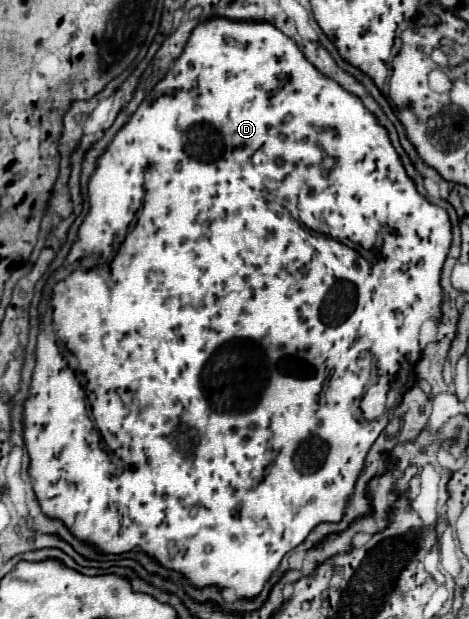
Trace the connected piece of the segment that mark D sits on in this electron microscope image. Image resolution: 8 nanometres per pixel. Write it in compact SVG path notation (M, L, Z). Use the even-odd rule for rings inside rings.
M220 17L220 21L208 21L208 25L198 25L198 27L196 27L196 29L194 29L194 31L192 31L192 37L190 37L190 39L188 39L188 45L186 45L186 47L184 47L184 53L182 53L182 55L180 55L180 57L178 57L178 59L176 59L176 65L174 65L174 69L170 69L170 71L168 71L168 77L164 77L164 81L160 81L160 85L156 85L156 87L154 87L154 89L152 89L152 93L150 93L150 95L148 95L148 97L146 97L146 99L144 99L144 101L142 101L142 103L140 103L140 107L138 107L138 111L136 111L136 113L134 113L134 115L132 115L132 117L130 117L130 121L128 121L128 123L126 123L126 125L124 125L124 127L122 127L122 129L120 129L120 131L118 131L118 133L116 133L116 137L114 137L114 141L112 141L112 143L110 143L110 145L108 145L108 149L106 149L106 151L104 151L104 155L102 155L102 157L100 157L100 159L98 159L98 169L96 169L96 171L94 171L94 175L92 175L92 179L90 179L90 183L88 183L88 199L90 199L90 213L88 213L88 217L86 217L86 219L84 219L84 223L82 223L82 225L80 225L80 229L78 229L78 235L80 235L80 241L76 241L76 243L74 243L74 245L72 245L72 251L70 251L70 255L68 255L68 257L70 257L70 259L74 259L74 257L76 257L76 261L80 261L80 263L82 263L82 265L80 265L80 267L78 267L78 269L74 269L74 271L72 271L72 273L70 273L70 275L68 275L68 277L66 277L66 279L64 279L64 281L60 281L60 283L58 283L58 285L54 285L54 289L52 289L52 291L54 291L54 293L52 293L52 309L54 309L54 313L52 313L52 317L54 317L54 325L56 325L56 341L58 341L58 343L52 343L52 345L50 345L50 347L44 347L44 345L42 345L42 343L40 343L40 345L38 345L38 351L36 351L36 369L34 369L34 375L32 375L32 389L30 389L30 397L28 397L28 401L26 401L26 405L24 405L24 443L26 443L26 449L28 449L28 453L30 453L30 477L32 477L32 479L34 479L34 491L36 491L36 497L38 497L38 503L40 503L40 505L42 505L42 511L44 511L44 513L46 513L46 515L48 515L48 517L58 517L58 519L62 519L62 521L64 521L64 523L66 523L66 527L68 527L68 529L70 529L70 531L72 531L72 533L74 533L74 535L76 535L76 537L78 537L78 539L80 539L80 541L92 541L92 543L94 543L94 545L96 545L96 547L98 547L98 549L100 549L100 551L104 551L104 553L126 553L126 551L132 551L132 549L134 549L134 547L136 547L136 545L140 545L140 547L142 547L142 549L144 549L144 551L146 551L146 553L148 553L148 555L150 555L150 557L154 557L154 559L156 559L156 561L160 561L160 563L162 563L162 565L164 565L164 567L170 567L170 569L176 569L176 571L180 571L180 573L184 573L184 575L186 575L186 577L188 577L188 581L190 581L190 583L192 583L192 585L196 585L196 587L206 587L206 585L220 585L220 587L234 587L234 589L236 589L236 595L238 595L238 597L248 597L248 599L250 599L250 597L254 597L254 595L258 595L258 593L260 593L260 591L262 591L262 587L264 587L264 583L266 583L266 581L268 581L268 579L270 579L270 575L272 575L272 573L274 573L274 569L276 569L276 567L278 567L278 565L280 565L280 559L282 559L282 557L284 557L284 555L286 555L286 553L288 553L288 551L290 551L290 549L294 549L294 547L296 547L296 545L298 545L298 543L302 543L302 541L304 541L304 539L306 539L306 535L308 535L308 533L310 533L310 531L312 531L312 527L316 527L316 525L318 525L318 523L322 523L322 521L340 521L340 519L342 519L342 513L344 513L344 505L346 505L346 501L348 501L348 497L350 497L350 495L352 495L352 489L354 489L354 483L356 483L356 477L358 477L358 475L360 475L360 469L362 469L362 467L364 467L364 457L366 457L366 453L368 453L368 449L370 449L370 445L372 445L372 441L376 441L376 437L378 437L378 435L380 435L380 429L384 429L384 425L388 425L388 421L386 421L386 419L384 419L384 417L382 417L382 413L384 413L384 409L386 409L386 393L388 393L388 389L390 389L390 381L392 381L392 377L394 377L394 375L396 375L396 373L398 373L398 367L400 367L400 361L404 361L404 357L406 357L406 355L410 355L410 357L412 357L412 355L414 355L414 359L420 359L420 343L418 343L418 329L420 329L420 325L422 325L422 321L426 321L426 319L428 319L428 317L434 317L434 319L436 319L436 317L440 317L440 305L442 305L442 287L440 287L440 269L442 269L442 265L444 265L444 259L446 259L446 255L448 255L448 245L450 245L450 241L452 241L452 231L450 231L450 219L448 219L448 213L446 213L446 211L444 211L444 209L442 209L442 207L436 207L436 205L432 205L432 203L428 203L428 201L426 201L426 199L424 199L424 197L422 197L422 195L420 195L420 193L418 193L418 191L416 191L416 187L414 187L414 185L412 185L412 179L410 179L410 177L408 177L408 175L406 175L406 173L404 173L404 167L402 167L402 163L400 163L400 159L398 159L398 153L396 153L396 151L394 151L394 147L392 147L392 143L390 143L390 139L388 139L388 131L386 131L386 129L384 129L384 127L382 127L382 125L380 125L380 123L378 123L378 121L376 121L376 117L372 117L372 113L368 113L368 109L366 109L366 107L364 107L364 105L362 105L362 101L360 101L360 99L358 99L358 97L356 97L356 95L352 95L352 93L348 93L348 91L344 91L344 89L342 89L342 87L340 87L340 85L338 85L338 83L336 83L336 81L332 81L332 79L328 79L328 77L326 77L326 75L322 75L322 73L320 73L320 71L318 71L318 69L316 69L316 67L314 67L314 65L312 65L312 63L308 63L308 61L306 61L306 57L304 57L304 55L302 55L302 51L300 51L300 49L298 49L298 45L296 45L296 43L294 43L294 41L292 41L292 39L290 39L290 37L286 37L286 35L284 35L284 33L280 33L280 29L276 29L276 27L274 27L274 25L272 25L272 23L242 23L242 21L240 21L240 23L238 23L238 21L224 21L224 19L222 19L222 17ZM280 133L282 133L282 135L286 135L286 141L282 141L282 139L280 139ZM264 179L276 179L276 181L278 181L278 191L276 191L276 197L278 197L278 199L282 199L282 205L284 205L284 207L286 207L286 209L288 209L288 213L290 213L290 215L292 215L292 217L294 217L294 219L296 219L296 221L300 221L300 223L304 223L304 225L306 225L306 227L308 227L308 229L304 229L304 227L302 227L302 225L300 225L300 223L284 223L284 225L282 225L282 223L278 223L278 225L276 225L276 223L274 223L274 225L272 225L272 201L276 201L276 197L274 197L274 193L268 193L268 191L266 191L266 189L264 189L264 185L262 185L262 183L264 183ZM362 179L364 179L364 181L366 181L366 179L368 179L368 185L370 185L370 187L362 187L362 183L360 183L360 187L358 187L358 183L356 183L356 181L362 181ZM380 231L382 231L382 239L384 239L384 245L382 245L382 257L380 257L380 259L378 259L378 263L370 263L370 261L366 261L366 259L364 259L364 257L362 257L362 255L360 255L360 253L358 253L358 251L354 251L354 249L350 249L350 247L346 247L346 245L342 245L342 243L338 243L338 241L336 241L336 239L330 239L330 237L346 237L346 239L350 239L350 241L352 241L352 243L356 243L356 245L360 245L360 247L362 247L362 249L372 249L372 247L374 247L374 245L376 245L376 241L378 241L378 235L380 235ZM242 257L250 257L250 261L252 261L252 269L248 269L248 271L246 271L246 269L240 269L240 271L238 271L238 263L240 263L240 261L242 261ZM374 265L376 265L376 269L381 269L381 270L382 270L382 271L383 271L383 277L381 277L381 285L380 285L380 286L382 286L382 285L383 285L383 288L381 288L381 295L380 295L380 294L379 294L379 293L380 293L380 292L379 292L379 291L377 291L377 290L376 290L376 289L378 289L378 288L375 288L375 289L374 289L374 287L376 287L376 279L374 279L374 277L372 277L372 273L374 273ZM254 269L256 269L256 271L266 271L266 273L264 273L264 275L268 275L268 271L270 271L270 285L268 285L268 281L264 281L264 277L260 277L260 275L258 275L258 273L252 273L252 271L254 271ZM264 297L268 297L268 299L270 299L270 305L264 305ZM64 347L66 347L66 351L70 351L70 353L72 353L72 355L74 355L74 357L76 357L76 359L78 359L78 367L80 367L80 371L82 371L82 373L84 373L84 377L86 377L86 387L84 387L84 389L82 389L82 385L80 385L80 381L78 381L78 377L76 377L76 369L72 369L72 367L70 367L70 363L68 363L68 353L64 353L64 351L62 351L62 349L64 349ZM374 358L376 358L376 369L380 369L380 373L378 373L378 383L376 383L376 385L370 385L370 387L368 387L368 389L366 389L366 385L368 385L368 381L370 381L370 377L372 377L372 374L373 374L373 372L372 372L372 370L373 370L373 371L374 371ZM325 384L326 384L326 395L328 395L328 401L326 401L326 405L324 405L324 407L320 407L320 409L318 409L318 411L316 411L316 405L318 405L318 393L321 393L321 391L322 391L322 390L323 390L323 388L324 388L324 386L325 386ZM78 401L90 401L90 413L92 413L92 417L94 417L94 421L96 421L96 429L100 429L100 435L102 435L102 437L104 437L104 441L106 441L106 445L108 445L108 449L110 449L110 451L112 451L112 453L116 453L116 455L118 455L118 457L120 457L120 459L122 459L122 461L124 461L124 463L126 463L126 465L128 465L128 467L126 467L126 469L124 469L124 471L122 471L122 473L120 473L120 475L108 475L108 473L106 473L106 477L104 477L104 473L102 473L102 475L96 475L96 477L98 477L98 479L96 479L96 481L92 481L92 479L90 479L90 481L88 481L88 479L82 479L82 481L78 481L78 483L76 483L76 481L70 481L70 475L66 475L66 469L68 469L68 465L66 465L66 451L64 451L64 449L52 449L52 429L58 429L58 427L56 427L56 423L54 423L54 419L66 419L66 409L78 409ZM250 411L252 411L252 415L254 415L254 413L256 413L256 415L260 415L260 429L252 429L252 425L248 425L248 421L244 421L244 417L248 417L248 415L250 415ZM306 423L308 423L308 425L310 425L310 433L308 433L308 431L306 431L306 437L304 437L304 441L296 441L296 433L300 433L300 429L304 429L304 425L306 425Z

